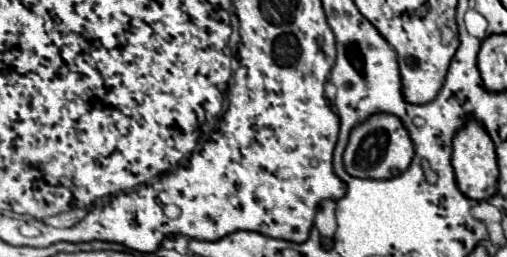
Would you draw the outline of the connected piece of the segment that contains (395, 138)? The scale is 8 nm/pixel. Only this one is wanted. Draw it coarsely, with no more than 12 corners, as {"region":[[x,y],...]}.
{"region":[[376,114],[352,130],[354,178],[402,174],[414,146],[400,118]]}

